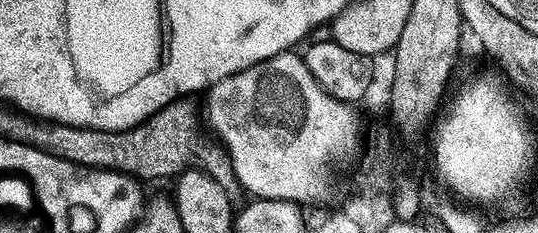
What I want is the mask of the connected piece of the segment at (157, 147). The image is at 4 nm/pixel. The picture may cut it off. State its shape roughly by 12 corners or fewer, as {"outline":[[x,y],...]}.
{"outline":[[192,98],[124,132],[36,122],[34,148],[142,182],[197,168],[228,196],[228,153]]}

